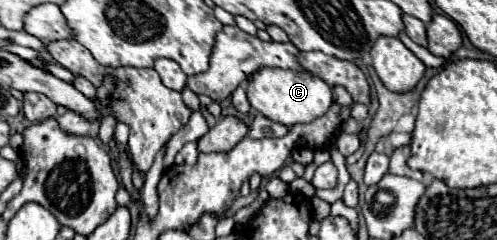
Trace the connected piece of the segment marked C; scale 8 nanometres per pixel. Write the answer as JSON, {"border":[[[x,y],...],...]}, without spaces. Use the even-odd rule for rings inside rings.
{"border":[[[260,68],[248,80],[246,96],[252,108],[284,126],[304,124],[320,118],[332,104],[332,88],[304,70],[282,70],[282,68]]]}

